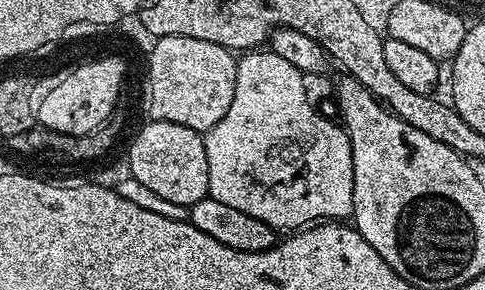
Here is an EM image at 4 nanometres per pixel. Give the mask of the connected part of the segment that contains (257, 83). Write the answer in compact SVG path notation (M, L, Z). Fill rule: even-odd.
M257 48L252 52L242 53L237 58L235 96L231 96L231 108L227 108L227 116L223 116L223 120L219 120L219 124L215 124L203 134L207 148L208 197L228 204L230 208L236 208L238 212L247 212L247 216L255 216L255 220L263 220L263 224L267 224L272 230L278 232L297 232L310 224L320 223L322 220L345 220L353 213L355 168L351 156L351 140L345 135L344 125L325 118L314 103L313 106L309 103L305 82L307 82L306 75L301 74L299 68L291 68L291 64L287 64L287 60L275 56L273 51L268 48Z

